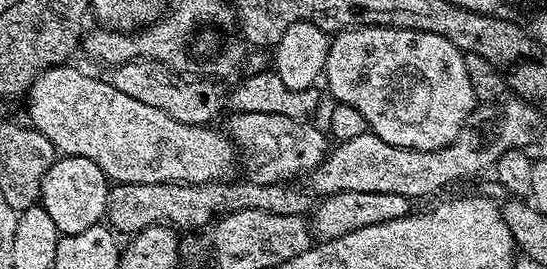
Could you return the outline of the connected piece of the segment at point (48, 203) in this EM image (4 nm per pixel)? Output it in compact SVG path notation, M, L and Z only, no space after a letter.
M60 156L42 180L39 205L50 212L54 228L58 228L61 236L86 232L91 226L101 225L107 215L109 189L110 180L94 160L82 156Z

